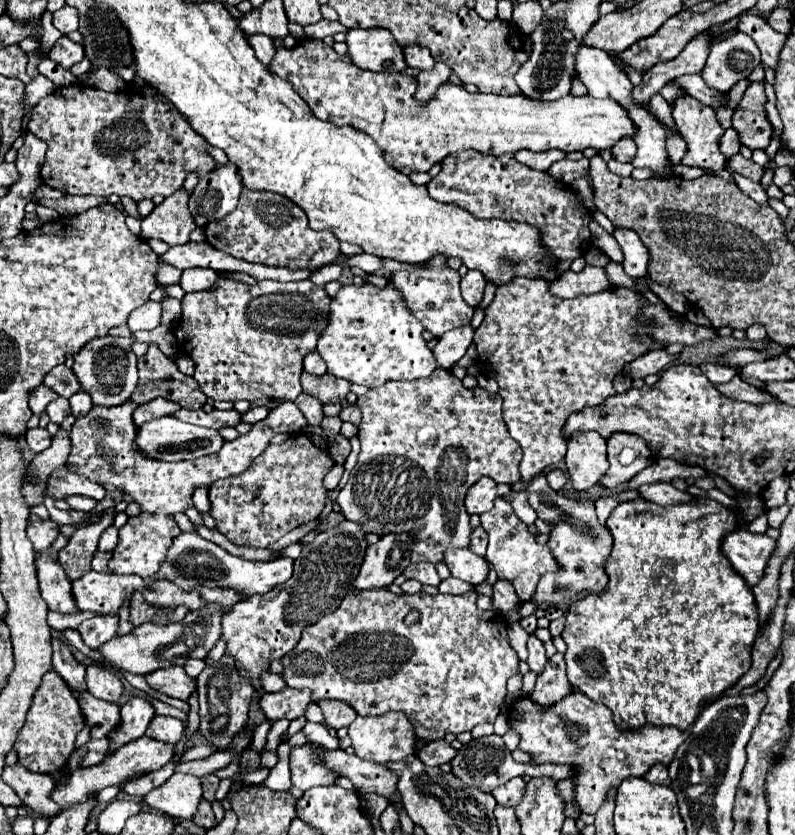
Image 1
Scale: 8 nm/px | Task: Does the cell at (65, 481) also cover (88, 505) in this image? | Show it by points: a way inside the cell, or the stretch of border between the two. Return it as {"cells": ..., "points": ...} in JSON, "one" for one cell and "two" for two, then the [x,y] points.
{"cells":"two","points":[[65,499],[65,496],[81,495],[91,497],[92,499],[94,499],[94,501],[99,501]]}

